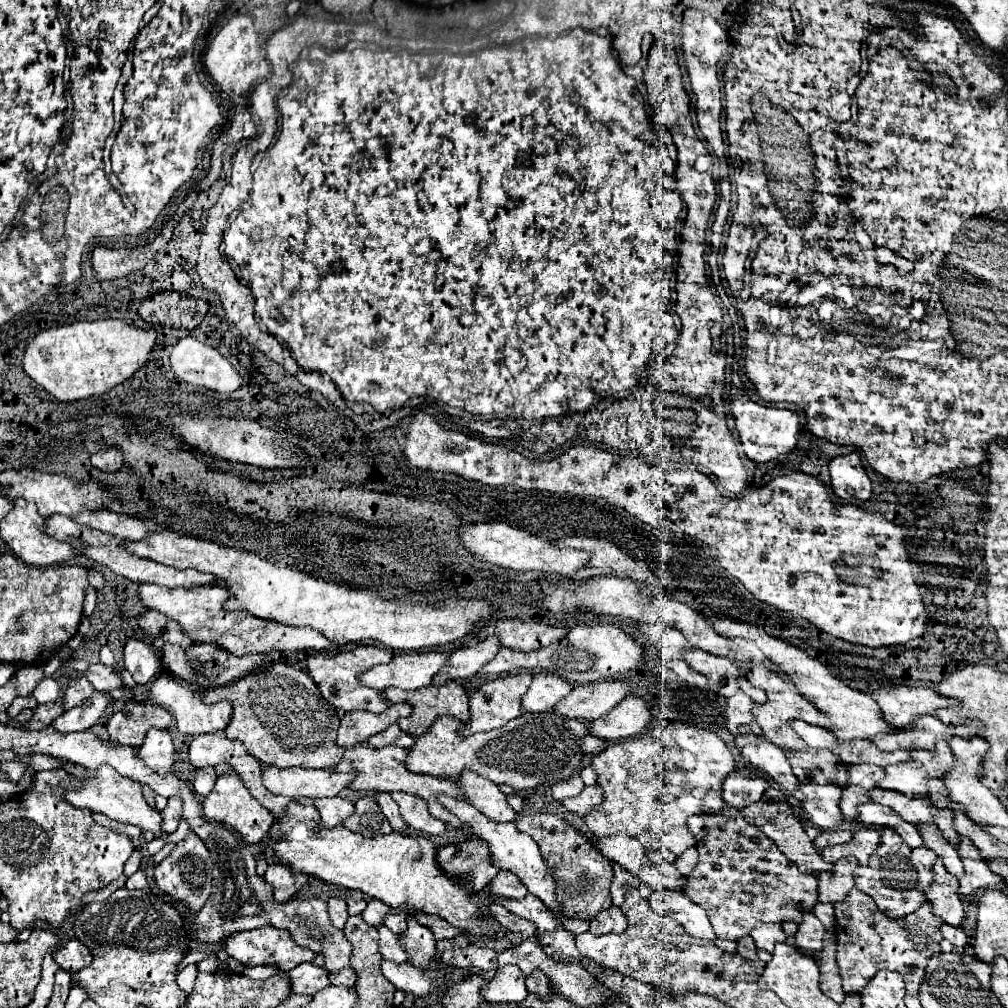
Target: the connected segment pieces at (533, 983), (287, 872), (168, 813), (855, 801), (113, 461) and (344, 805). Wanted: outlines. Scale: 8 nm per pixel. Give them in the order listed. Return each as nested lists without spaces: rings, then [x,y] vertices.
[[[537,969],[537,971],[533,971],[531,975],[527,975],[527,991],[529,993],[535,993],[535,995],[539,995],[539,997],[547,997],[547,993],[549,993],[549,979]]]
[[[269,865],[263,879],[273,887],[273,899],[277,903],[289,901],[307,883],[307,875],[293,873],[287,865]]]
[[[169,797],[169,803],[167,807],[161,811],[163,815],[163,827],[165,831],[173,833],[181,821],[181,809],[183,809],[183,803],[181,803],[181,797]]]
[[[849,783],[843,789],[843,797],[841,797],[841,811],[845,815],[847,821],[855,821],[857,819],[857,807],[861,803],[871,803],[871,791],[857,785],[857,783]]]
[[[109,447],[109,449],[103,449],[103,451],[97,451],[95,455],[91,455],[91,465],[99,471],[119,471],[121,465],[123,465],[123,455],[119,449],[115,447]]]
[[[321,797],[313,799],[313,805],[321,813],[321,821],[325,827],[337,827],[345,817],[353,813],[353,803],[341,799],[341,797]]]

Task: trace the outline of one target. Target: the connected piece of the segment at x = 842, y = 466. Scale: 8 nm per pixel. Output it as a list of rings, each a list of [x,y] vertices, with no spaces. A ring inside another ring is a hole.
[[[857,453],[833,457],[829,463],[831,485],[843,501],[867,501],[871,497],[871,479],[867,477]]]

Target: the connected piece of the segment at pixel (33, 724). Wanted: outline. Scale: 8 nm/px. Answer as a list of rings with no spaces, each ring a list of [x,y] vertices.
[[[55,701],[55,703],[45,703],[45,705],[39,705],[33,719],[27,721],[27,729],[33,729],[33,731],[41,731],[41,729],[47,729],[61,713],[63,713],[63,703],[61,701]]]

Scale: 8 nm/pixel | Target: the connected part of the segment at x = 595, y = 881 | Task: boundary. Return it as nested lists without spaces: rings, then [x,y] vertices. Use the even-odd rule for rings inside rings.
[[[553,813],[519,815],[513,823],[519,831],[535,839],[549,867],[557,871],[557,877],[561,879],[561,887],[557,887],[559,889],[557,893],[567,915],[591,921],[601,909],[611,907],[611,895],[609,895],[609,887],[613,881],[611,861],[605,859],[585,835],[581,835],[575,827],[571,827],[567,821],[563,821]]]

